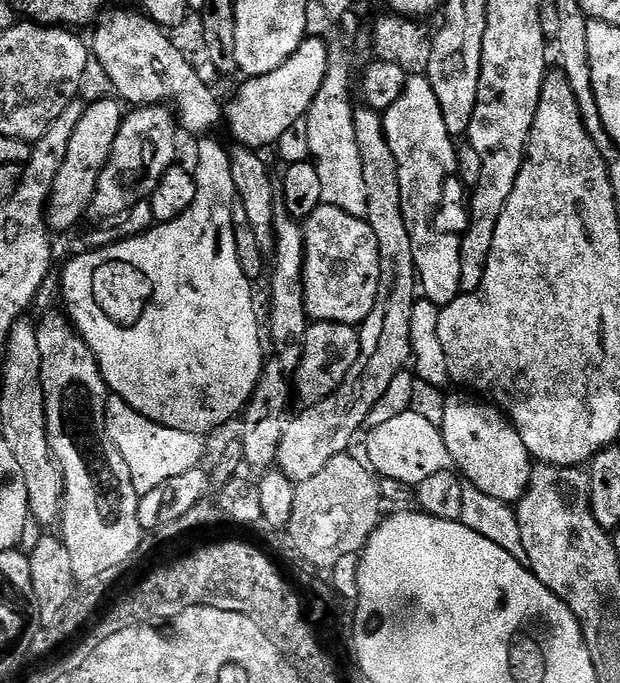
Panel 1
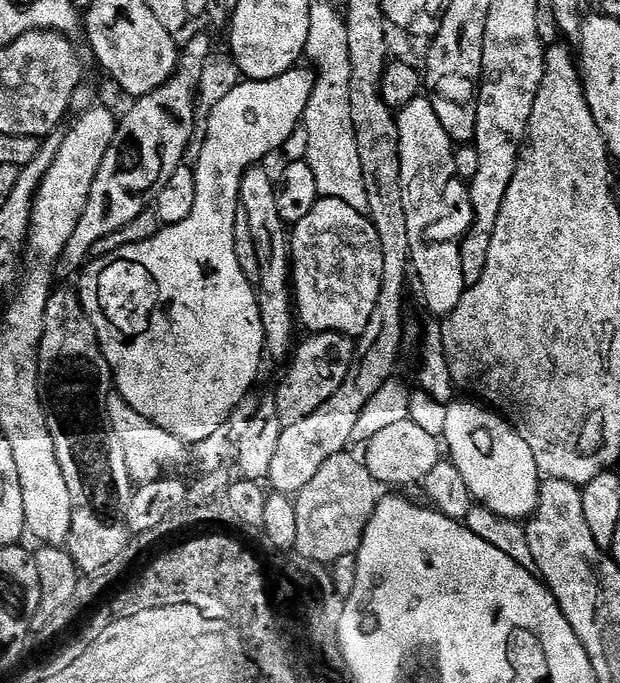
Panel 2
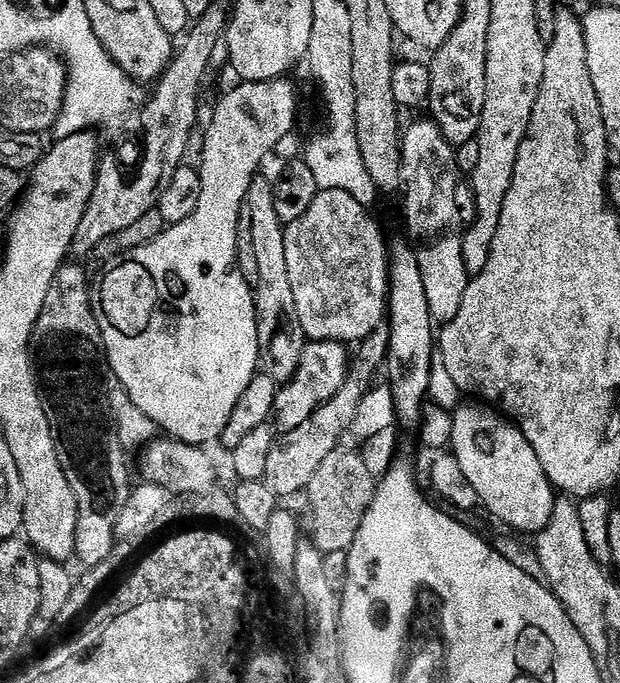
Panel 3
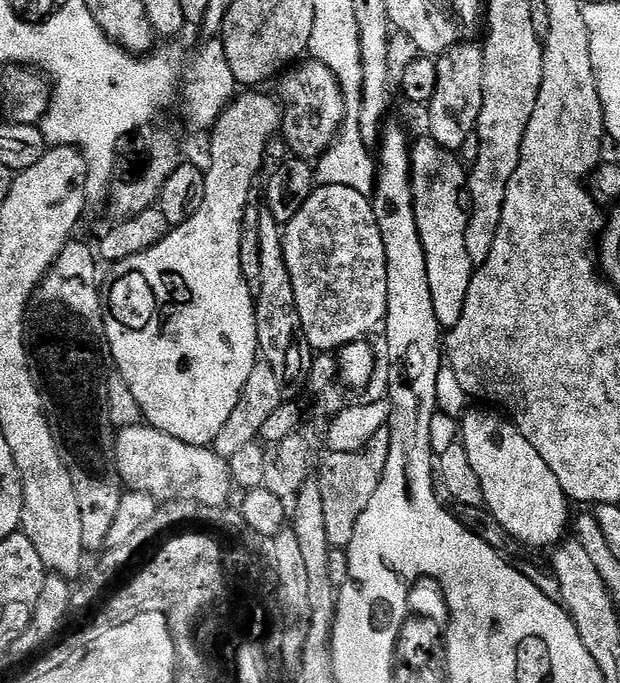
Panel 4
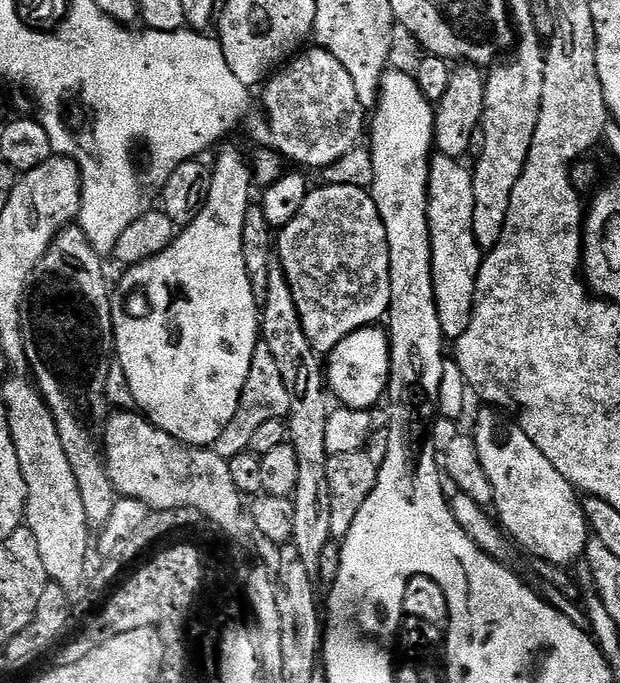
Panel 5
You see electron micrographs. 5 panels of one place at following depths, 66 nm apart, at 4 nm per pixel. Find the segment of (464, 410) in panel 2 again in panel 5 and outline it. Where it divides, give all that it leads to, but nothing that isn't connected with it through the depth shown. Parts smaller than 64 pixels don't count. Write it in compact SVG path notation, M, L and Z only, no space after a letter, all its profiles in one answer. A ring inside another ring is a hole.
M484 411L488 412L476 416L474 439L486 478L494 486L494 512L500 527L519 547L521 544L526 551L545 560L545 565L568 566L564 564L579 561L588 546L590 529L577 489L554 470L554 462L526 438L519 424L499 411Z

